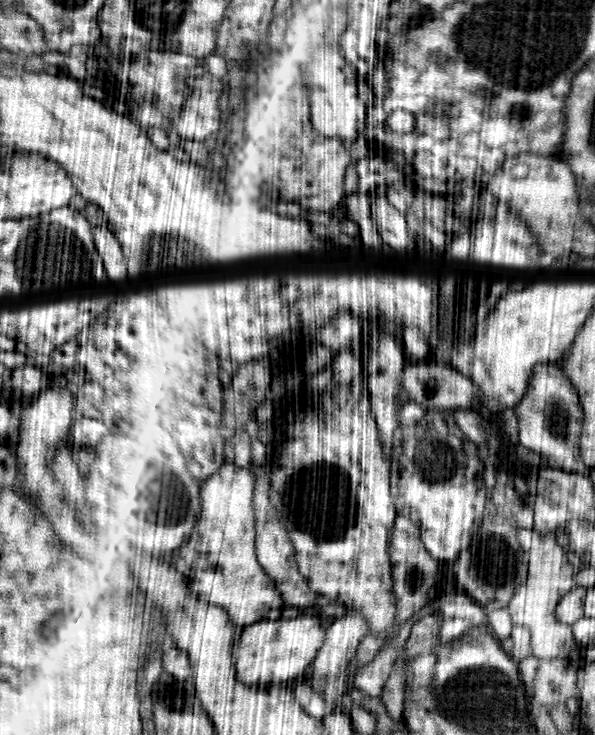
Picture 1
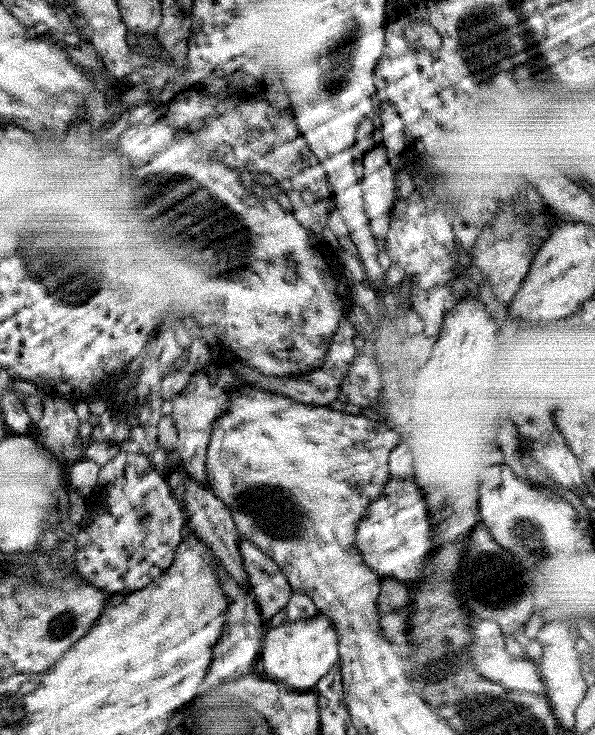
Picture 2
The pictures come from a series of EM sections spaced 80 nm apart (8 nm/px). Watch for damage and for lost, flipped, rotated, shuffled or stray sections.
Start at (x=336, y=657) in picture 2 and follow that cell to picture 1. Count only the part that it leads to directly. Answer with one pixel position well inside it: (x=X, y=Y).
(x=273, y=651)

